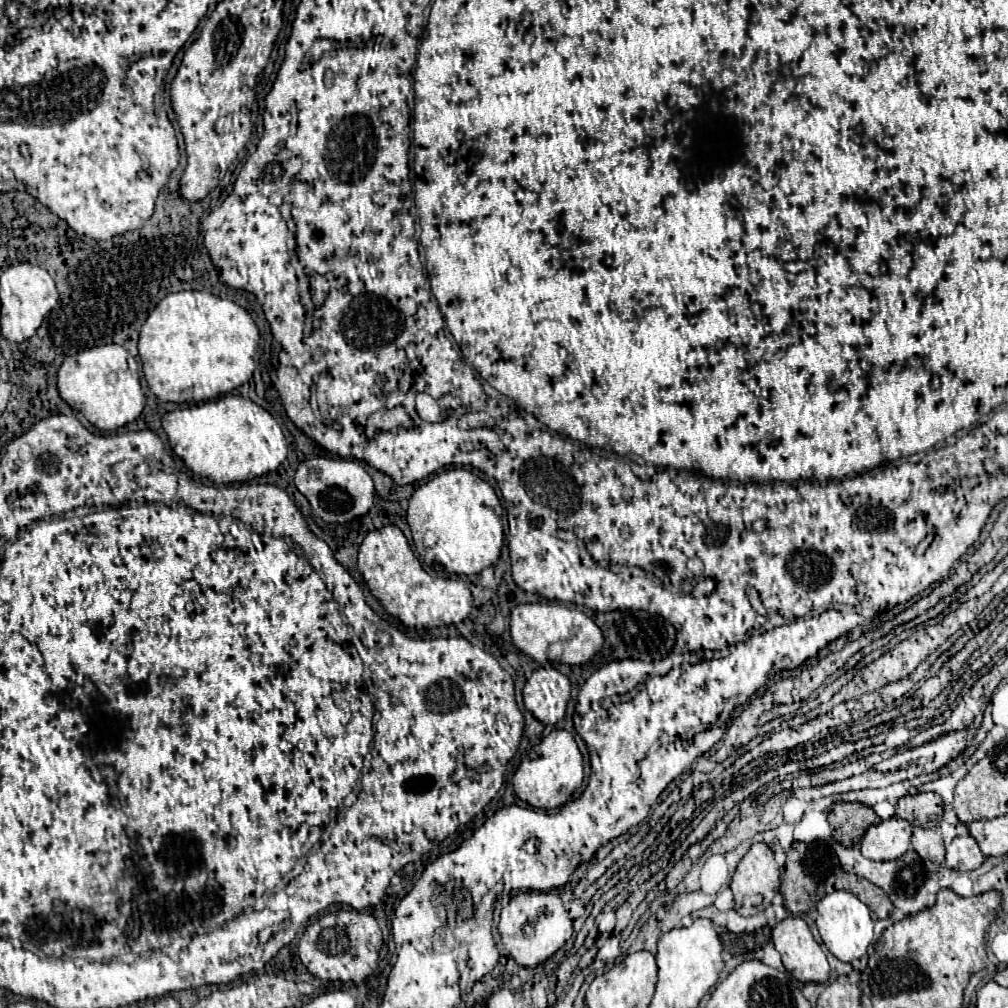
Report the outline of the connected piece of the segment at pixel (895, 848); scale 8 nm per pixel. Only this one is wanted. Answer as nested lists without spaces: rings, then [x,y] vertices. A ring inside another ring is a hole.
[[[897,817],[871,825],[861,839],[861,853],[873,861],[899,859],[909,849],[911,831],[911,823]]]

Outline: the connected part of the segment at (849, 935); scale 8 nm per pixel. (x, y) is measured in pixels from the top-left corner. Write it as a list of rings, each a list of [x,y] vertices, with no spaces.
[[[835,891],[825,895],[817,903],[817,929],[825,947],[841,961],[855,961],[867,953],[867,947],[873,943],[873,919],[865,903],[847,891]]]

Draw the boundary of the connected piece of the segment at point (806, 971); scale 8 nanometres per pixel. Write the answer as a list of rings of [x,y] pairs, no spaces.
[[[787,917],[773,929],[773,943],[775,949],[781,953],[785,969],[801,983],[825,983],[829,981],[829,963],[825,953],[821,951],[819,943],[811,935],[811,929],[801,917]]]

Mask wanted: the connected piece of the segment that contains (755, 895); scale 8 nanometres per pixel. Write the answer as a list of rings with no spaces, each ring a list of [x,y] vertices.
[[[753,843],[733,873],[735,911],[751,917],[767,909],[775,897],[775,883],[779,891],[779,865],[773,859],[773,851],[765,843]]]

